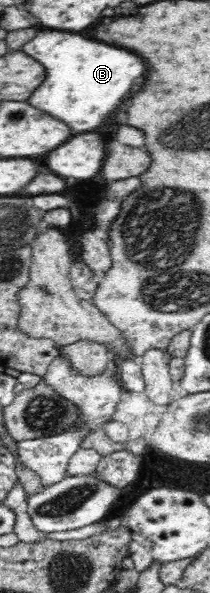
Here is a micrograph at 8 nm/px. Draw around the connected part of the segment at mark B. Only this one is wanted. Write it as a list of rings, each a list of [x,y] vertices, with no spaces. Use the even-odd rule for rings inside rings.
[[[40,28],[21,49],[38,59],[48,73],[44,85],[32,93],[28,103],[66,121],[72,131],[92,131],[110,121],[114,111],[132,95],[136,79],[146,73],[146,65],[138,55],[88,39],[82,33]]]

